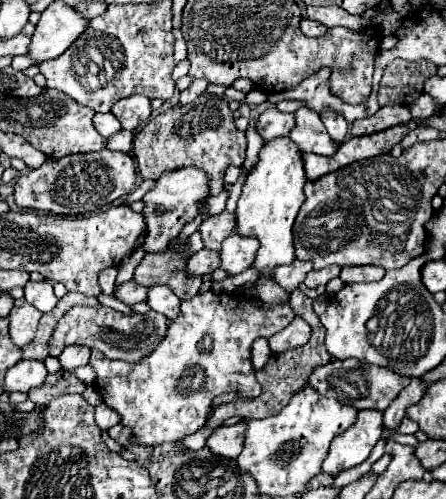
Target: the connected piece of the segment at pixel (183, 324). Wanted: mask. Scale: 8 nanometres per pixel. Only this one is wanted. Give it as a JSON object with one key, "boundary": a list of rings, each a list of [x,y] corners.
{"boundary":[[[211,290],[194,296],[192,300],[184,300],[180,306],[180,314],[168,328],[168,334],[158,344],[154,354],[144,356],[140,362],[130,364],[124,360],[110,360],[98,352],[92,352],[90,366],[96,372],[96,386],[106,406],[116,410],[120,414],[120,424],[130,428],[132,444],[144,444],[144,446],[158,446],[164,442],[176,442],[178,438],[184,438],[188,434],[194,434],[200,430],[208,418],[208,412],[212,410],[212,400],[224,392],[238,390],[242,398],[254,398],[260,388],[254,378],[254,368],[250,362],[250,348],[252,342],[260,336],[270,338],[284,326],[288,326],[294,320],[294,312],[288,304],[260,310],[250,300],[244,300],[233,294],[214,293]]]}

